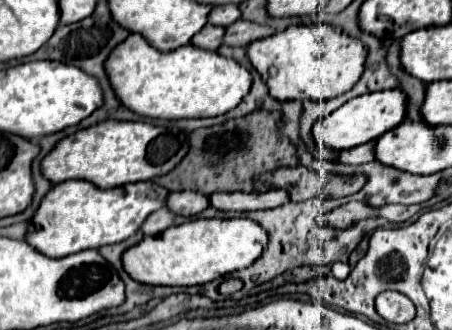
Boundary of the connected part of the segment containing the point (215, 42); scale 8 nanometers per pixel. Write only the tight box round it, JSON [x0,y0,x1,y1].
[194,25,226,51]

